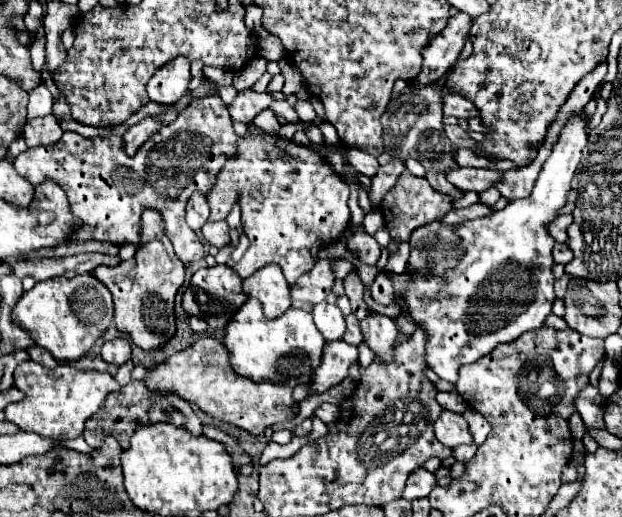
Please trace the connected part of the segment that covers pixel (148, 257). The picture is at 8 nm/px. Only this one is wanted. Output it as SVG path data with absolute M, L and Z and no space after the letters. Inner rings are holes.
M147 209L143 213L141 247L137 255L123 261L119 267L95 267L91 271L113 295L115 305L115 325L123 335L129 335L133 345L151 351L161 349L175 335L175 295L185 283L183 263L173 253L173 245L163 235L161 215Z

